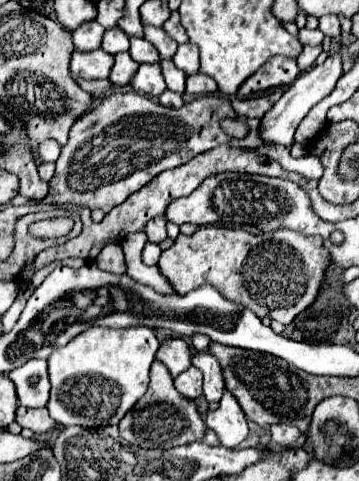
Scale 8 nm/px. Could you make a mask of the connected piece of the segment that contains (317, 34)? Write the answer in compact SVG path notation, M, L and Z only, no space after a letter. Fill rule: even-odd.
M300 29L300 43L302 45L322 45L322 41L324 41L324 35L322 35L322 31L318 31L318 29L314 29L314 31L310 31L310 29Z

